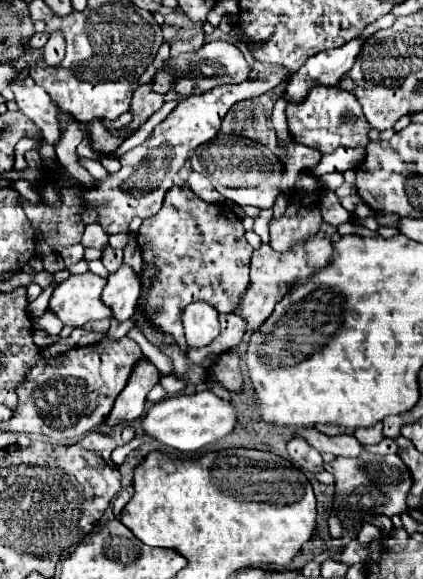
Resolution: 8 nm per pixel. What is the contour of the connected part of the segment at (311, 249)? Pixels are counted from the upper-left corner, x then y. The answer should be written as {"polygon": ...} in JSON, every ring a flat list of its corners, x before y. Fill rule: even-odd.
{"polygon":[[322,222,318,234,304,244,304,252,278,254,268,244,262,244,258,250,254,250,252,262,250,262,250,288,236,308,236,314,240,314,248,322,248,330,258,330,258,326,272,314,276,302,290,290,294,280,308,278,312,272,318,272,324,266,328,266,330,256,334,252,332,238,330,238,334,232,336,228,332,224]]}

